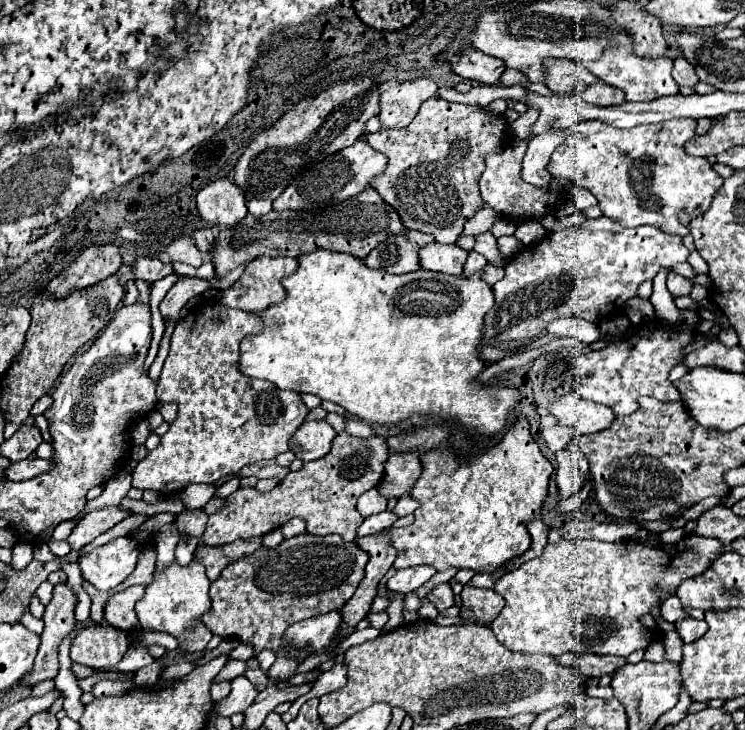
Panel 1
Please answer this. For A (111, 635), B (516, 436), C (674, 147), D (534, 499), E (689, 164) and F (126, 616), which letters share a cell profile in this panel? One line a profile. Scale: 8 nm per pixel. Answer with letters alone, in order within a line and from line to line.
A
B D
C E
F

